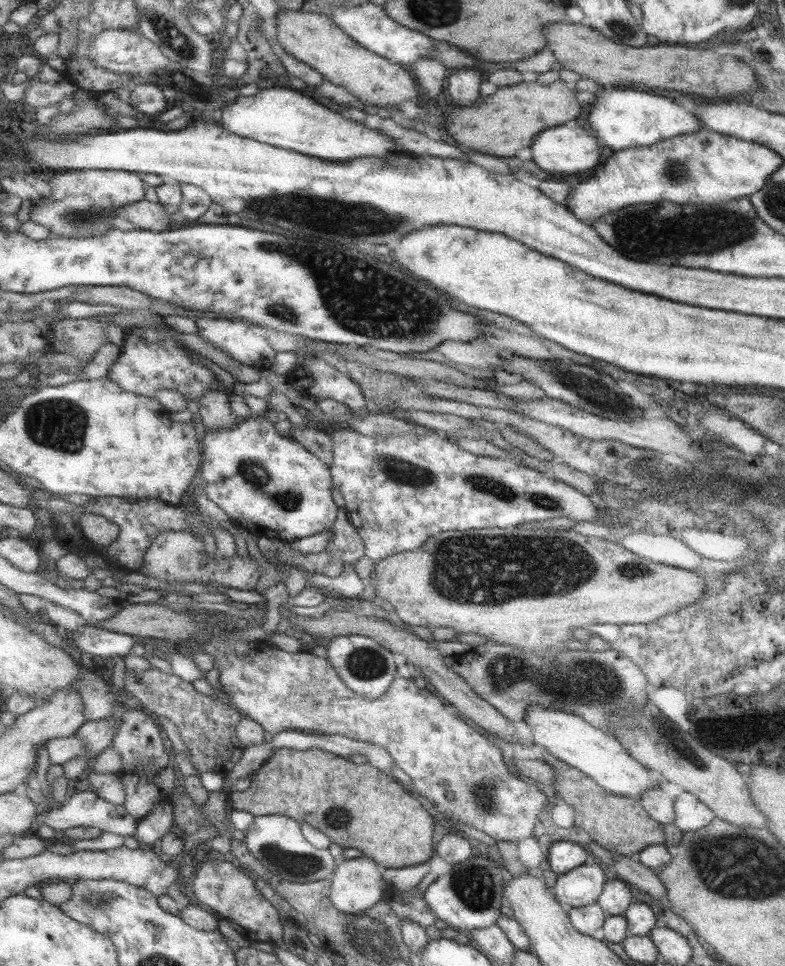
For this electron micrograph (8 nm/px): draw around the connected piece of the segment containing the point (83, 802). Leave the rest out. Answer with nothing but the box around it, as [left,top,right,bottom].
[37,790,140,838]

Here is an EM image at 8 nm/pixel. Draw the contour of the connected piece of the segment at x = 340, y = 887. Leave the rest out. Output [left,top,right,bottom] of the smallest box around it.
[333,856,389,913]

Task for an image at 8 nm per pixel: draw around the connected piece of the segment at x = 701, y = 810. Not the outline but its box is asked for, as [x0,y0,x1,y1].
[673,792,714,831]

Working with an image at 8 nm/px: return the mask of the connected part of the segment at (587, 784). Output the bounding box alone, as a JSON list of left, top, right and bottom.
[545,755,665,857]

